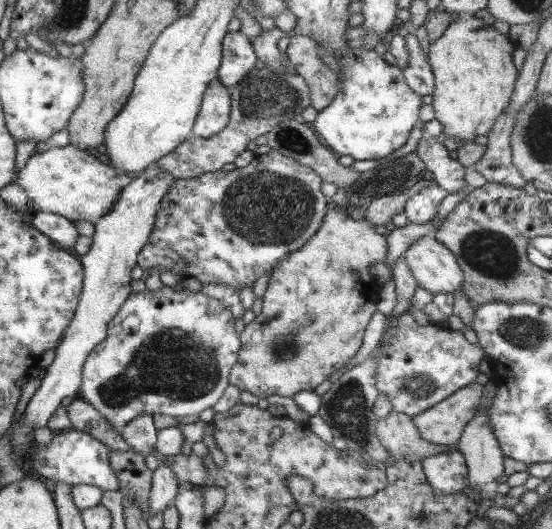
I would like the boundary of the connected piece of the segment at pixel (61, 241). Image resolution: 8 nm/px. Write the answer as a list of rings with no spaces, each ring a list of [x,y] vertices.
[[[53,213],[34,214],[32,226],[59,246],[74,246],[79,237],[76,226],[68,219]]]

